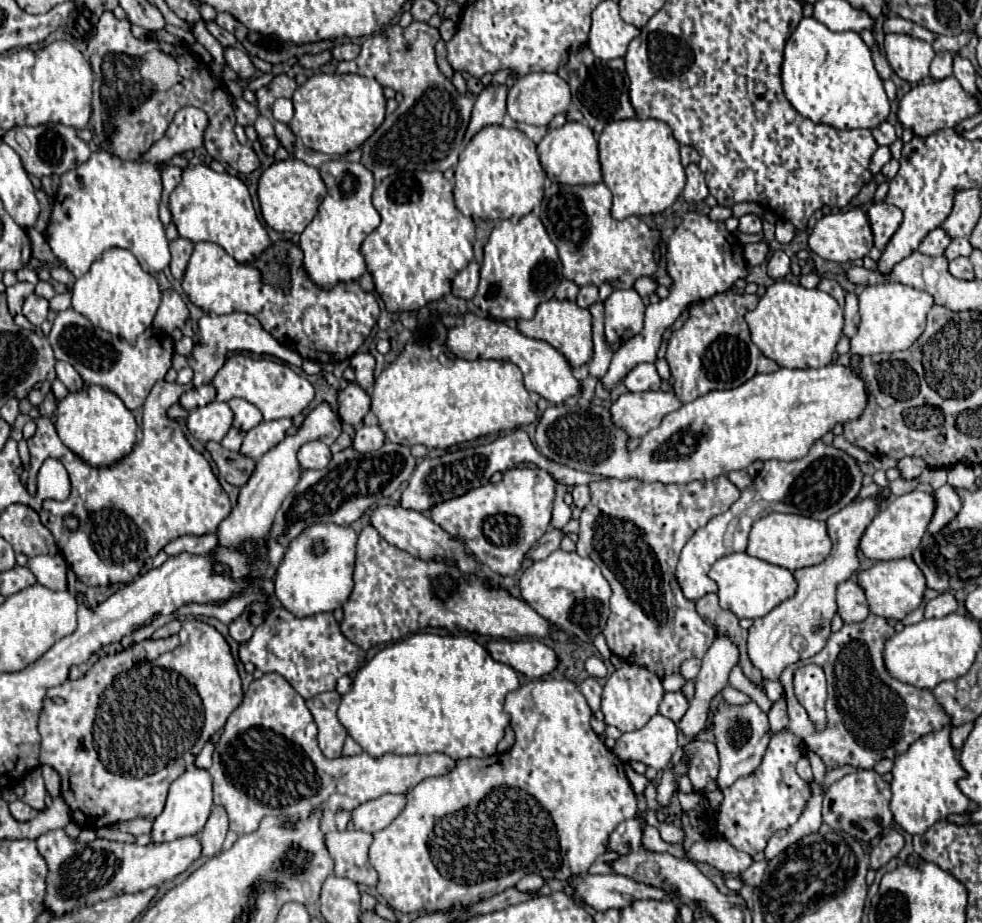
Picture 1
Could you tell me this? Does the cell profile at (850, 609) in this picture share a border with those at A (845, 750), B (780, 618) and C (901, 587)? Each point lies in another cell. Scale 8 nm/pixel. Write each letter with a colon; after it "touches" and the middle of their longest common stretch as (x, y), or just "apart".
A: touches (858, 621)
B: touches (836, 590)
C: touches (864, 593)

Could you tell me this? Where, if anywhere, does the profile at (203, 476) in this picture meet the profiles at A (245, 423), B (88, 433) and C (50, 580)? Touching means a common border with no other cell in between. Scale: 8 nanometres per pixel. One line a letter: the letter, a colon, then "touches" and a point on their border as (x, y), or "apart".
A: apart
B: touches (88, 463)
C: touches (65, 559)

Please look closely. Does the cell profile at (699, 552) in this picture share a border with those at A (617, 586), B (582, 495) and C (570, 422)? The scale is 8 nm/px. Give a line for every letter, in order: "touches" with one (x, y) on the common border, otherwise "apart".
A: touches (687, 541)
B: apart
C: touches (793, 459)

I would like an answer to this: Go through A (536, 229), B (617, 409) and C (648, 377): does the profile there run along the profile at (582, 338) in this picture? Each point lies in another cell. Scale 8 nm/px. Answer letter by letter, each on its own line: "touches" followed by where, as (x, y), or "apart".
A: touches (535, 311)
B: apart
C: apart

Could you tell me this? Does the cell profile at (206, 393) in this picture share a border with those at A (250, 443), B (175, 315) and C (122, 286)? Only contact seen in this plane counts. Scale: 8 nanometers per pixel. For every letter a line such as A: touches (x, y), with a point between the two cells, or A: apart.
A: apart
B: apart
C: apart

